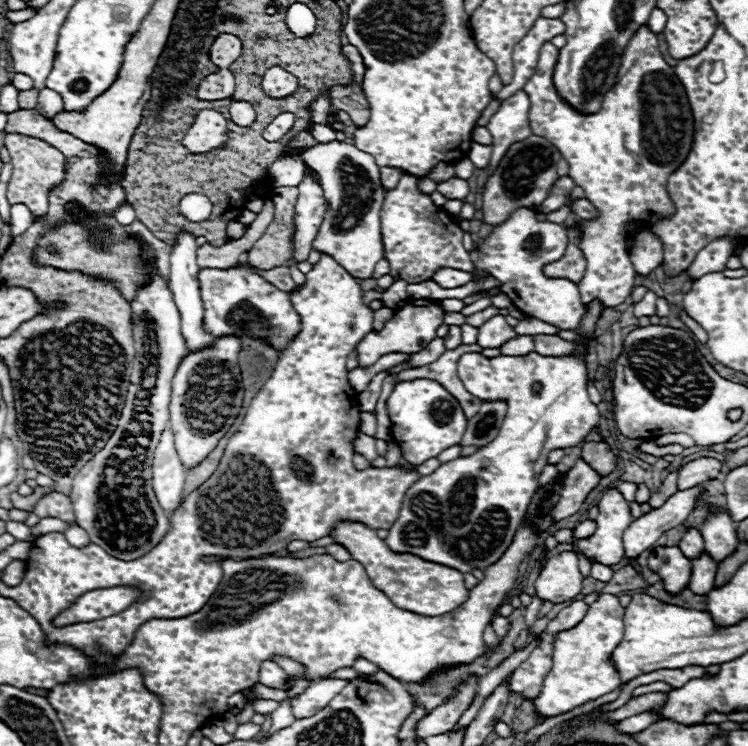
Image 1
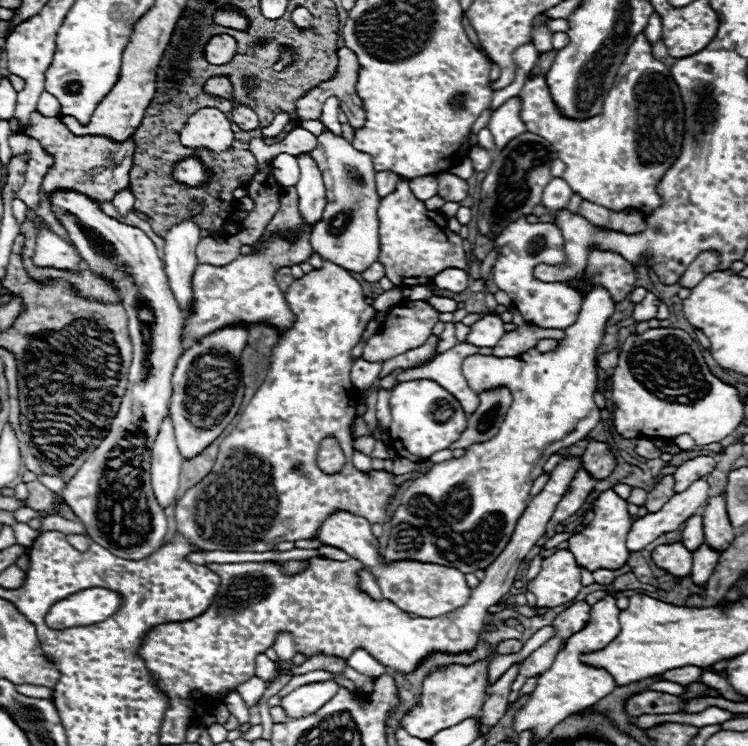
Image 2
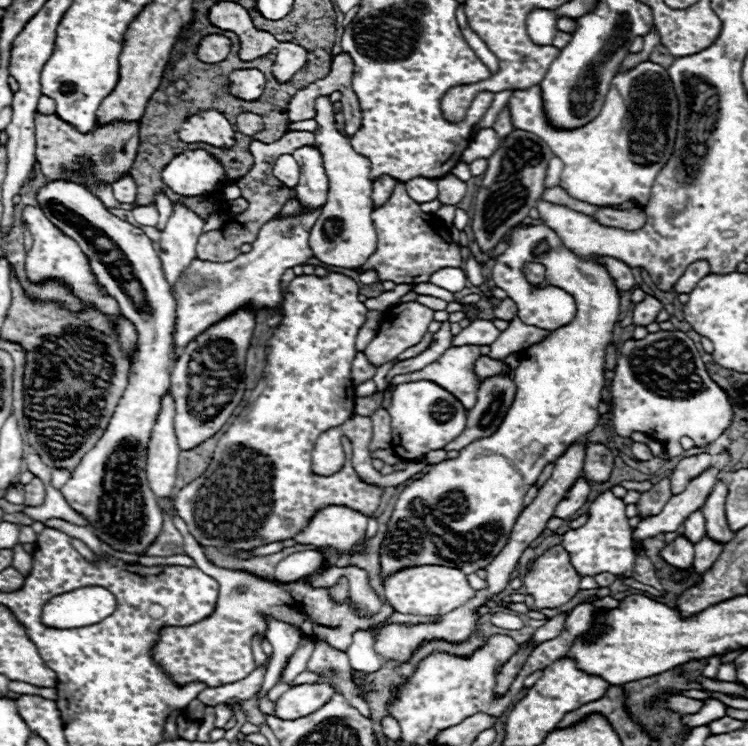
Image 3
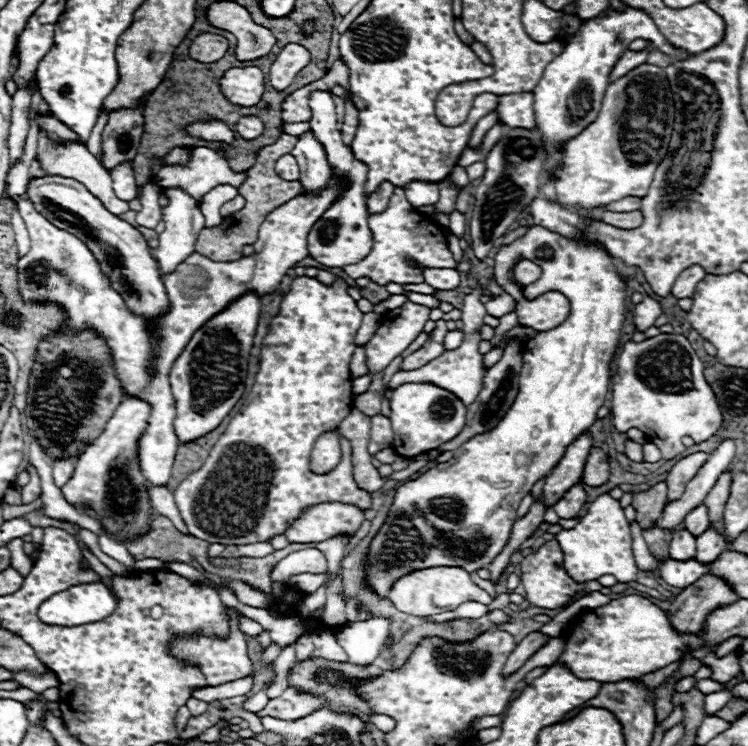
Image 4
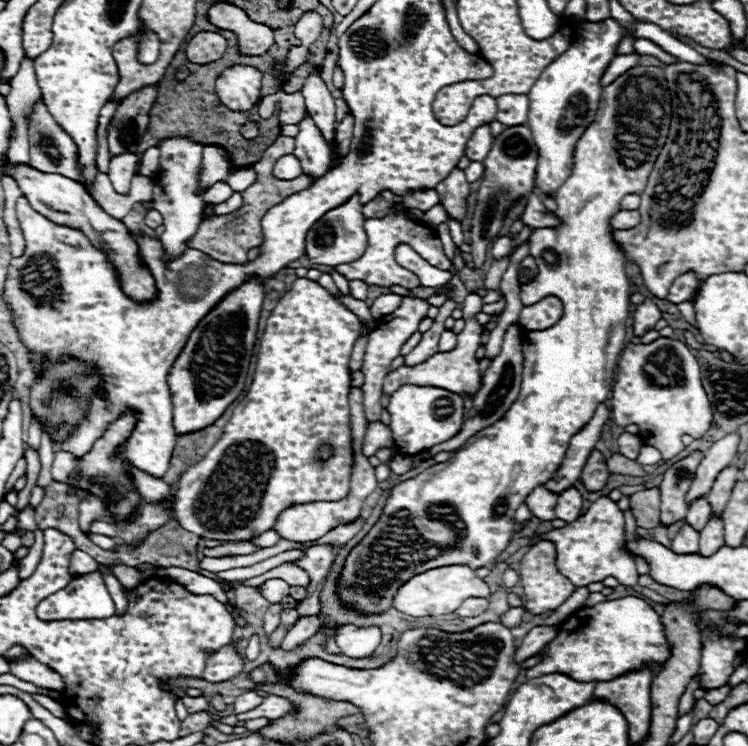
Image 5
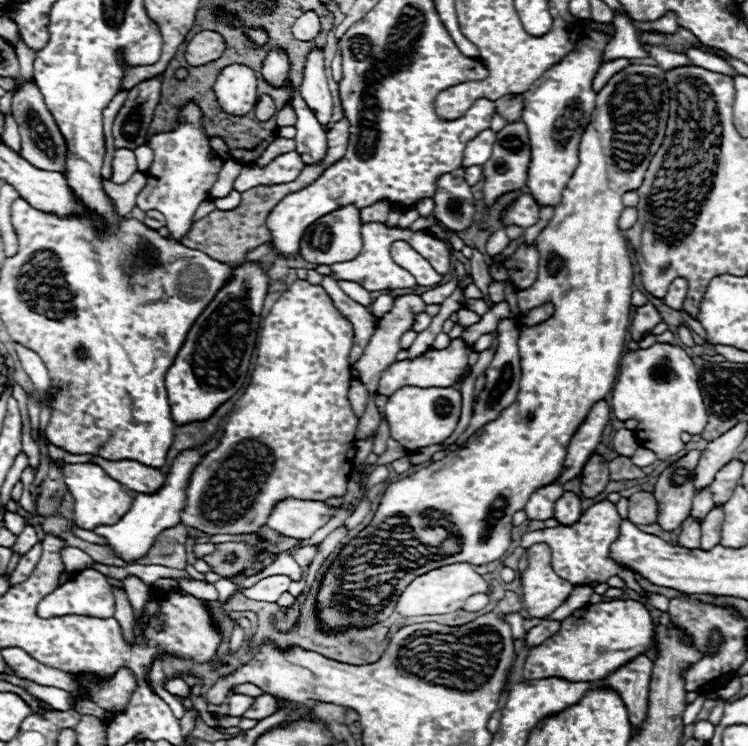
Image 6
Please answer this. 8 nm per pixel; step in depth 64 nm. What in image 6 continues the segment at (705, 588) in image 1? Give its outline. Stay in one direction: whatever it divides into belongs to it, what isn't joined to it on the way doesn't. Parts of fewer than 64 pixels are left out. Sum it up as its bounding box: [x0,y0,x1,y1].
[700,506,724,550]

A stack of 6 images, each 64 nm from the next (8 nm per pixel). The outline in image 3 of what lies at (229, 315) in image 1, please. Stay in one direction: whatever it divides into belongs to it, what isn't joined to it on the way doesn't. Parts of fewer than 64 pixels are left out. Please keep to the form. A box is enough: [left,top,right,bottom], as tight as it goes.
[174,210,320,348]

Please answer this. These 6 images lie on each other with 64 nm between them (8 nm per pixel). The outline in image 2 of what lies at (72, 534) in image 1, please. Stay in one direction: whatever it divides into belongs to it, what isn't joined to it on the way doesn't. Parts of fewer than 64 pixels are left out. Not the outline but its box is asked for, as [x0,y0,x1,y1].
[66,534,90,552]

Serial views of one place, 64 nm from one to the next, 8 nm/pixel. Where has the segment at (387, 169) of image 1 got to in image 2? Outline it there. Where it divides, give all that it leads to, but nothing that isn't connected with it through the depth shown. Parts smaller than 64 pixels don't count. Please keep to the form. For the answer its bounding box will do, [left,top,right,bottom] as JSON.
[376,170,400,198]

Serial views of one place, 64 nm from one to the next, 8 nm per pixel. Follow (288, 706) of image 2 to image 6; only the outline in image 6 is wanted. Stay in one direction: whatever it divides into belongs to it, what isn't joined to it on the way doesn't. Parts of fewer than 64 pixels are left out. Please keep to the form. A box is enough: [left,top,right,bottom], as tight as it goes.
[242,694,278,720]

